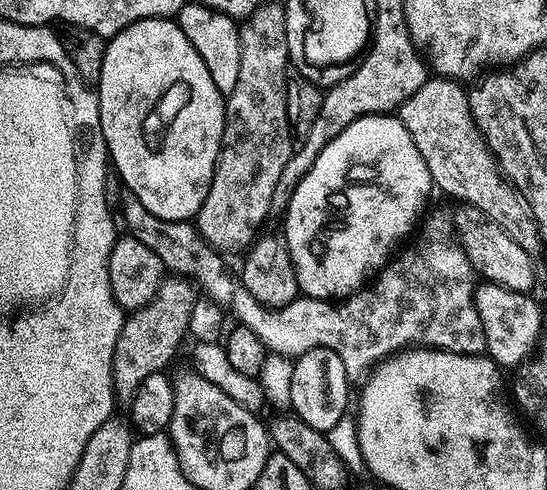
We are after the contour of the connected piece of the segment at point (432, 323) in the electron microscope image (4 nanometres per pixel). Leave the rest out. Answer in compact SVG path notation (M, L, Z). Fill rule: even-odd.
M125 191L118 208L119 211L124 211L124 224L128 227L125 229L131 236L138 238L138 242L150 246L150 250L154 250L154 254L158 254L158 258L162 258L164 267L169 273L181 274L194 281L202 289L205 297L209 297L221 306L228 306L237 288L237 317L235 319L239 323L245 324L250 330L254 330L254 334L258 334L258 338L262 338L264 347L268 349L269 353L295 358L306 350L329 348L334 350L334 354L338 354L338 358L342 358L349 378L356 378L360 375L363 377L383 358L407 349L409 346L445 348L448 352L467 352L469 354L480 354L485 351L484 332L481 330L481 322L474 301L472 264L466 258L459 240L456 239L451 217L446 212L445 214L436 212L433 216L425 215L419 225L420 233L418 233L418 228L415 235L411 237L412 245L405 252L397 251L380 269L371 286L365 286L359 292L355 292L352 296L339 302L297 298L294 302L281 308L265 308L243 286L238 287L233 273L231 276L227 266L224 265L225 257L200 237L200 229L196 227L195 223L186 220L158 218L154 214L150 214L150 210L146 210L146 206L142 206L142 202L138 202L138 198L134 198L134 194L129 191Z

